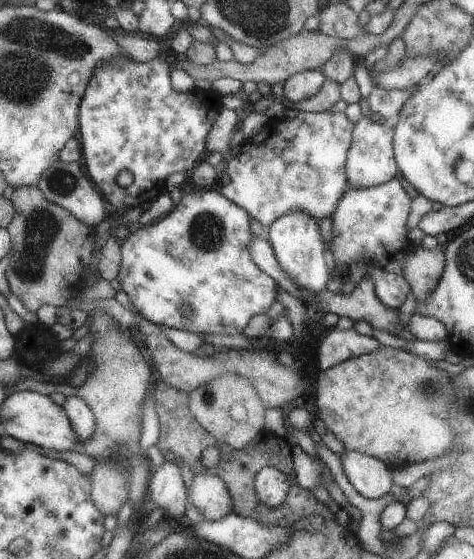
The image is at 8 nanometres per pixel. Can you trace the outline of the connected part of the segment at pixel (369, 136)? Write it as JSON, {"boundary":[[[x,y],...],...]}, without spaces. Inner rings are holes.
{"boundary":[[[363,114],[356,123],[353,123],[351,144],[349,145],[345,159],[345,176],[348,186],[365,188],[375,186],[398,173],[392,149],[393,126],[392,122],[384,122],[370,114]]]}

